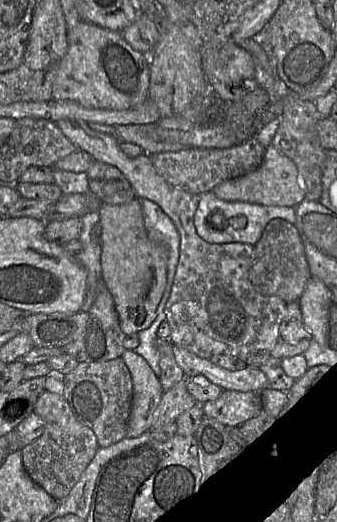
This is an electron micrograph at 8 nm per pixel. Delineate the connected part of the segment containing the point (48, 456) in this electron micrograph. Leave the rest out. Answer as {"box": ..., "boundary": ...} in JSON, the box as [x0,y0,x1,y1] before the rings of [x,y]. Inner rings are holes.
{"box":[21,390,99,497],"boundary":[[[44,390],[38,397],[34,412],[44,423],[43,433],[21,449],[22,463],[30,478],[51,497],[65,497],[93,459],[99,448],[93,431],[77,420],[63,395]]]}

